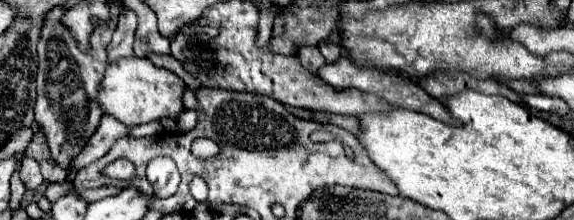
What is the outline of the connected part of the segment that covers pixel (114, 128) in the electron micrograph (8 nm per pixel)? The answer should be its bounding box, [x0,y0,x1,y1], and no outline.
[68,115,128,171]

